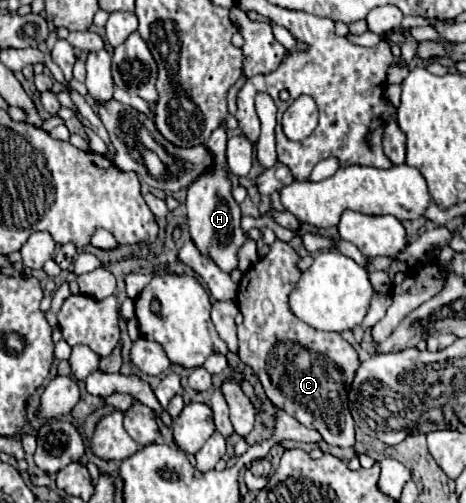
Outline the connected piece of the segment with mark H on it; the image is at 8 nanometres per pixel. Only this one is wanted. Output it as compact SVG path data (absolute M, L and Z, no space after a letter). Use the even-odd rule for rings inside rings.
M222 124L218 130L212 132L210 140L206 142L208 150L216 158L216 164L210 172L202 174L196 182L192 182L192 186L188 188L186 208L188 208L190 236L192 236L192 242L196 244L196 248L200 250L200 254L212 258L216 262L216 266L220 266L220 270L230 274L238 266L238 250L248 240L248 234L240 228L240 218L242 218L240 206L234 202L232 186L230 186L230 180L226 178L226 156L224 156L226 140L228 140L226 124Z

